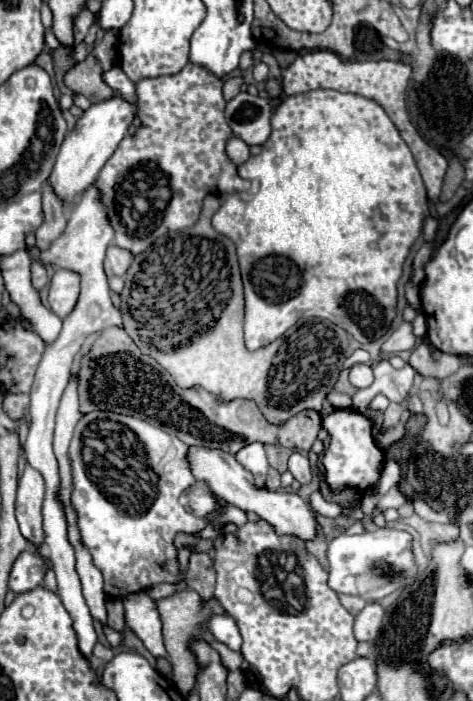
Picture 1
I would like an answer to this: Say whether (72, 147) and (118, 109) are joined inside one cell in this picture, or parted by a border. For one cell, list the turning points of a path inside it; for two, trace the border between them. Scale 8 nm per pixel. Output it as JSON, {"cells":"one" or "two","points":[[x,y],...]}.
{"cells":"one","points":[[102,124]]}

